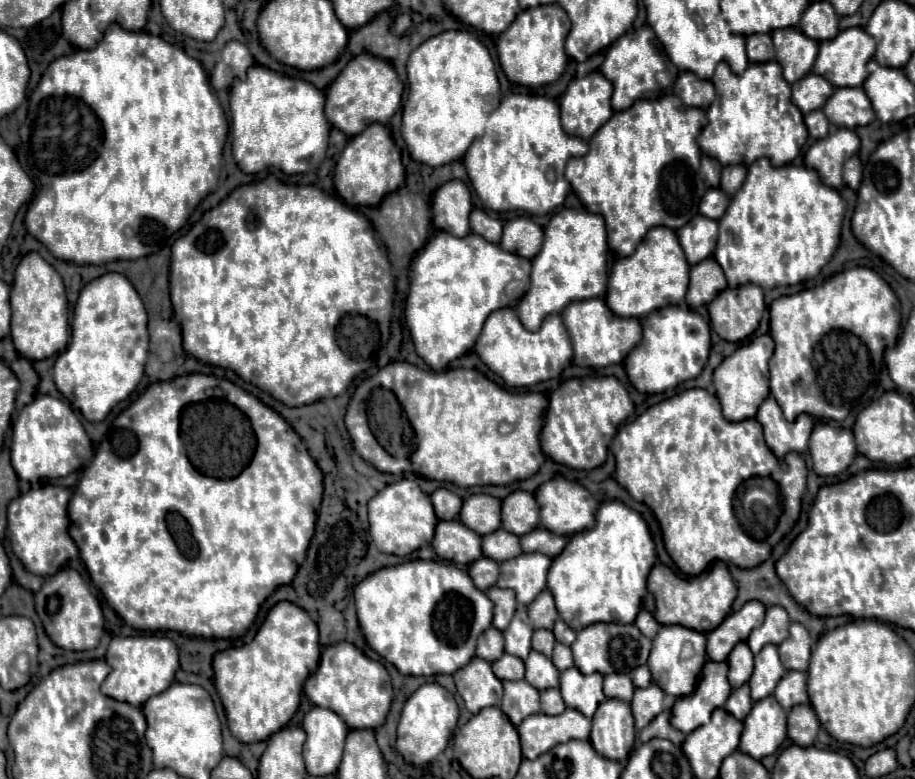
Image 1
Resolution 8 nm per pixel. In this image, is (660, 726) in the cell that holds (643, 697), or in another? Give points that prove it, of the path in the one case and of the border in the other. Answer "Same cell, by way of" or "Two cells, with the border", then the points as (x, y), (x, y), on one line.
Two cells, with the border (637, 733), (639, 731), (642, 731), (652, 720), (654, 720), (656, 716), (659, 716), (664, 711), (665, 705), (667, 703)

